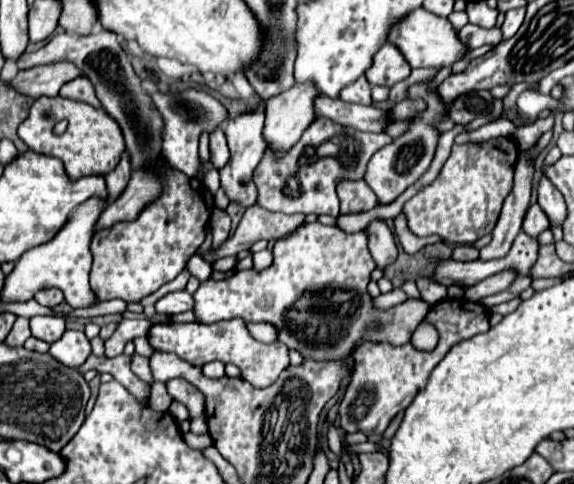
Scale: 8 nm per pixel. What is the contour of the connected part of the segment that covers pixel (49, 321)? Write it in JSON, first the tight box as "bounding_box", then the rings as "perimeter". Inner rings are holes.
{"bounding_box":[30,314,66,344],"perimeter":[[[48,314],[48,316],[32,316],[30,318],[30,330],[32,330],[34,338],[52,344],[64,334],[66,328],[64,328],[64,318],[62,316]]]}

